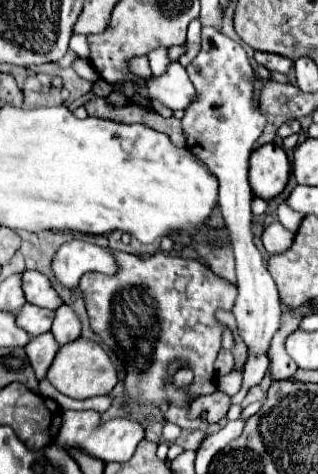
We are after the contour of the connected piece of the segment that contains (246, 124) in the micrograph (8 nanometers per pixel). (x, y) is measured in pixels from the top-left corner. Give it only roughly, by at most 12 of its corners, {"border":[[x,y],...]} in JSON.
{"border":[[202,27],[186,147],[220,181],[238,333],[266,353],[276,283],[252,241],[248,161],[266,115],[242,45]]}

